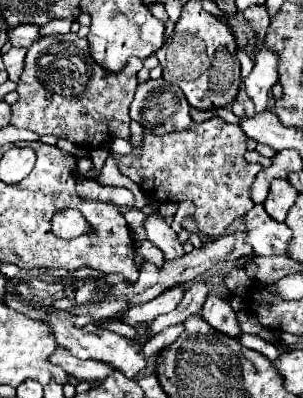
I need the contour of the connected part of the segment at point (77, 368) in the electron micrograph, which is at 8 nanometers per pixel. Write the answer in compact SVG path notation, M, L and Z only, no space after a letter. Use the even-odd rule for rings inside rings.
M59 347L55 351L55 357L51 359L55 361L55 365L63 367L67 373L71 373L71 377L79 379L79 381L105 381L113 371L117 371L113 365L103 363L103 361L95 361L95 359L77 359L71 353L67 353L65 347Z

